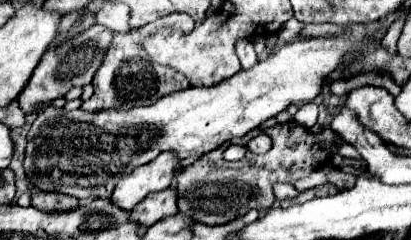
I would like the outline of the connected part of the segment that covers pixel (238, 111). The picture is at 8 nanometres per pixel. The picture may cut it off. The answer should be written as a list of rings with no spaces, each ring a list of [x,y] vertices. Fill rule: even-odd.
[[[370,21],[354,25],[340,35],[306,37],[286,43],[252,69],[240,71],[214,87],[174,91],[148,107],[88,113],[46,105],[38,111],[26,137],[26,177],[38,191],[58,191],[76,199],[108,199],[120,177],[154,161],[164,151],[174,151],[178,159],[204,155],[234,137],[244,137],[292,103],[310,103],[322,91],[330,73],[344,67],[348,57],[358,53],[362,43],[380,27],[380,21]]]

